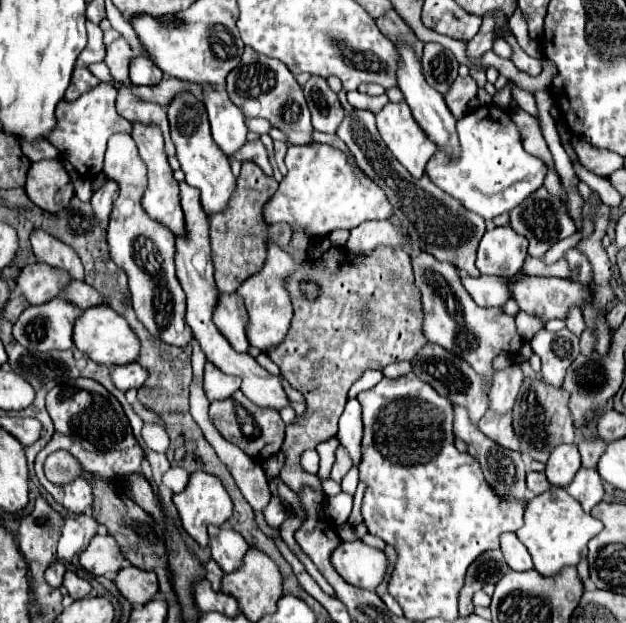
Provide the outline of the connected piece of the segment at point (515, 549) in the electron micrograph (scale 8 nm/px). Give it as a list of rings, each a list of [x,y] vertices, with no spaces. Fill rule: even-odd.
[[[516,533],[500,535],[500,547],[502,547],[504,559],[506,559],[510,569],[514,569],[514,571],[530,571],[534,567],[528,549],[520,543]]]

